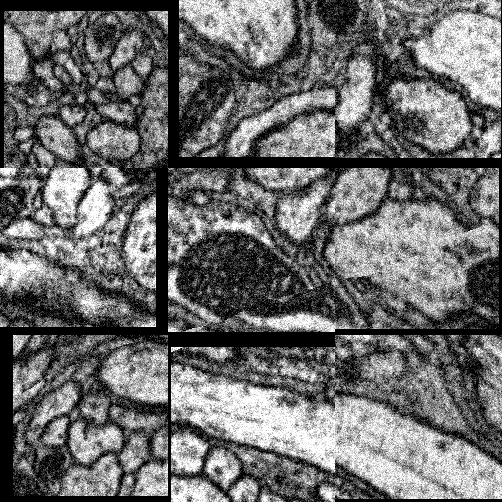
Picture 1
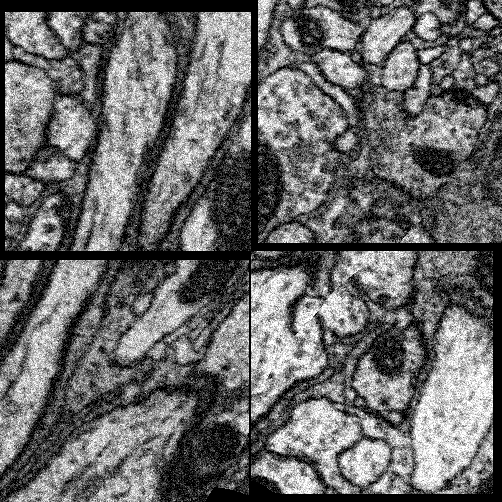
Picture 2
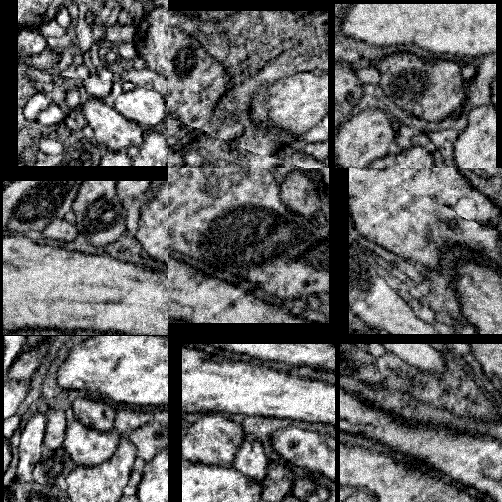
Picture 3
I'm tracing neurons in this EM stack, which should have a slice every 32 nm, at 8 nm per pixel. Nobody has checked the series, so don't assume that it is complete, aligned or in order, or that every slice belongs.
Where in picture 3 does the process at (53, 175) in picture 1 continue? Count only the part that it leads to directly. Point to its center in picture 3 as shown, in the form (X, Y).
(101, 218)

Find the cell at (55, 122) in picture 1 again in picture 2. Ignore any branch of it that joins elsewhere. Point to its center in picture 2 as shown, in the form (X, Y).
(383, 34)

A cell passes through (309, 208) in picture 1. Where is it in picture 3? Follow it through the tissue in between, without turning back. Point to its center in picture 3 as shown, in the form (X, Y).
(299, 193)

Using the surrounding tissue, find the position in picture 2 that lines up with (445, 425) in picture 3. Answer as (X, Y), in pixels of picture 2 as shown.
(54, 369)

